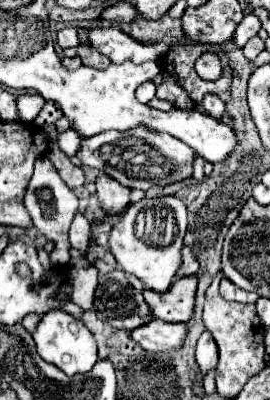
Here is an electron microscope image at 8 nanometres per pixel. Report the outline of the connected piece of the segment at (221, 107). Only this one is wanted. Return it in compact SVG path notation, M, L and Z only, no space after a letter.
M205 95L203 99L203 109L207 115L211 115L213 119L221 119L223 117L223 111L225 111L225 103L217 97L217 95Z

